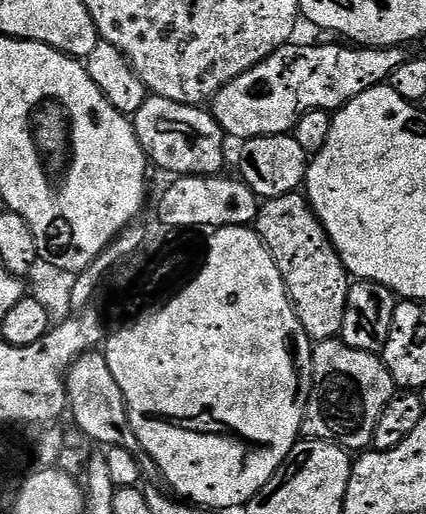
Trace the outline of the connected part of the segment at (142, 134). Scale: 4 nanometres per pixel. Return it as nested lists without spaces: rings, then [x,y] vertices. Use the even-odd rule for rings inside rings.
[[[157,96],[147,97],[144,108],[132,116],[134,131],[142,145],[142,151],[147,159],[154,162],[162,170],[167,170],[170,176],[209,175],[218,176],[223,173],[222,165],[226,162],[227,135],[222,133],[222,125],[215,120],[213,113],[202,106],[185,106],[176,100],[164,100]]]

